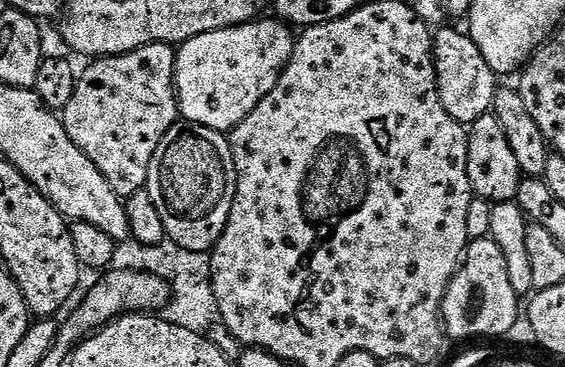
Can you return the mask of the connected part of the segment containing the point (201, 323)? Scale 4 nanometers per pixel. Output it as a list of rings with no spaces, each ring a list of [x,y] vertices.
[[[130,237],[117,244],[112,268],[117,270],[135,270],[163,278],[172,289],[172,297],[167,310],[162,312],[165,321],[175,323],[196,333],[210,332],[210,328],[221,321],[218,299],[212,292],[212,256],[209,253],[187,251],[179,248],[168,237],[155,245],[145,245]]]

